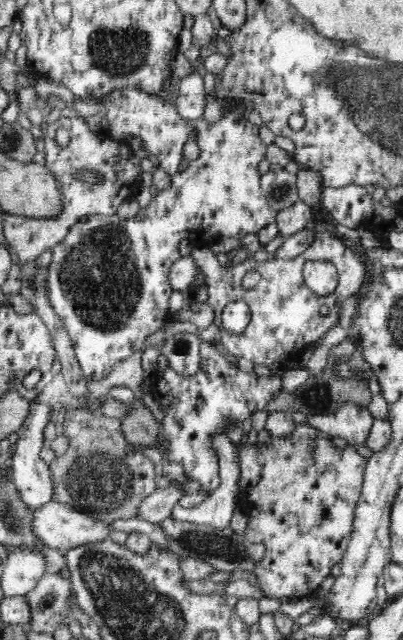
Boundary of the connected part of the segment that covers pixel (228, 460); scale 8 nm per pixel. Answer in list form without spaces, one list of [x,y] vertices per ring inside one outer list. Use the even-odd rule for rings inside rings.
[[[213,431],[210,434],[210,441],[214,451],[218,456],[219,471],[221,476],[221,487],[217,488],[215,492],[209,493],[197,506],[193,508],[181,508],[178,504],[172,510],[172,518],[185,522],[192,522],[193,524],[211,526],[213,528],[230,527],[232,521],[232,514],[236,504],[239,486],[239,471],[238,464],[236,464],[236,444],[233,443],[225,432]]]

